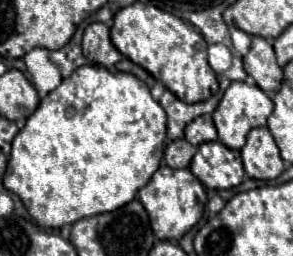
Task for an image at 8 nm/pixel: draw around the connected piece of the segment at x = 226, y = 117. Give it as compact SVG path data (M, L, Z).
M232 81L230 87L226 89L220 105L214 111L214 125L218 129L218 139L224 143L228 149L242 149L246 143L246 135L254 127L264 127L268 115L272 113L274 103L272 99L256 85L248 85L242 81Z

